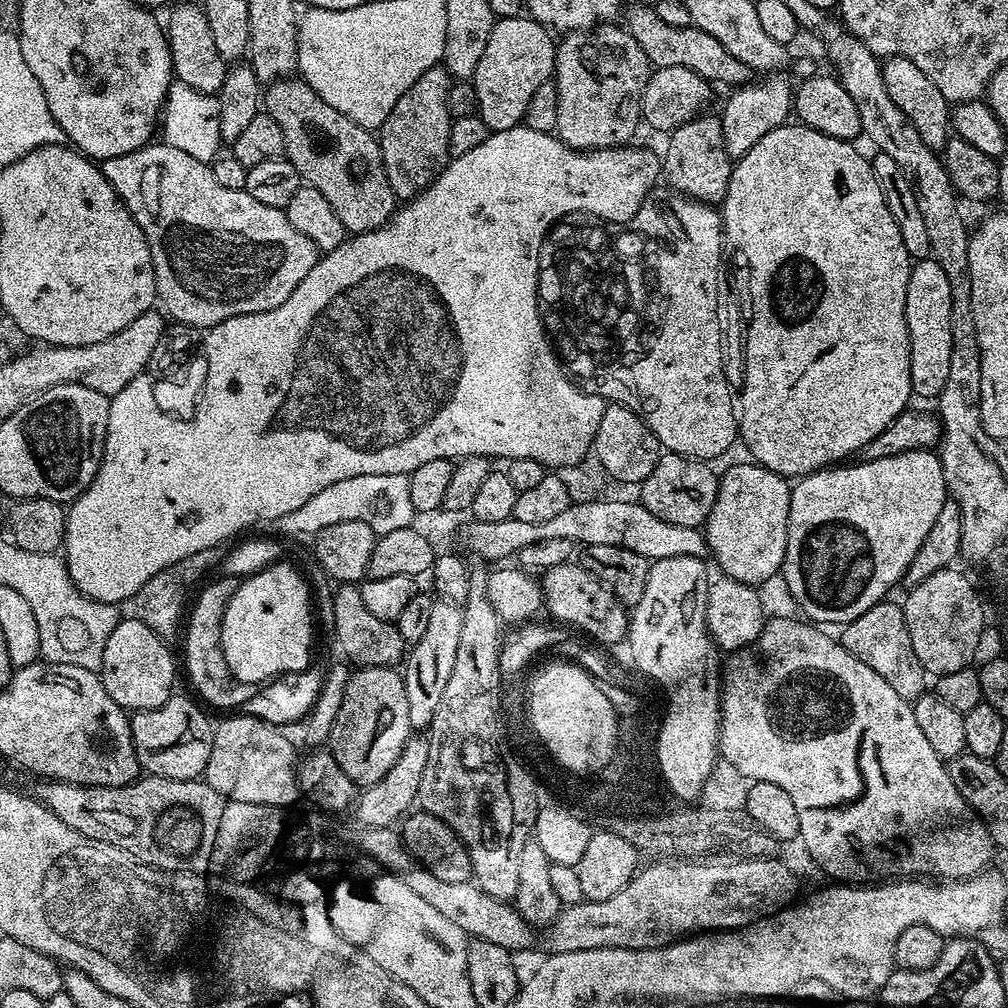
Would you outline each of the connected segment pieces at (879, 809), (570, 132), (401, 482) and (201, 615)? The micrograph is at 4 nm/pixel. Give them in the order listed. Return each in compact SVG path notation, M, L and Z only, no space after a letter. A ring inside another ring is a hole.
M769 619L765 623L763 632L760 633L758 648L768 655L768 660L772 663L772 672L728 672L724 676L724 689L719 689L718 699L720 701L720 734L718 737L718 752L726 752L730 754L730 759L738 764L739 769L744 770L748 776L757 780L769 780L774 782L774 786L782 786L782 790L786 790L786 794L790 794L790 798L794 802L794 806L798 806L798 822L800 823L799 839L804 840L804 848L812 855L812 860L825 872L828 876L837 876L835 879L840 882L884 882L889 878L947 878L950 880L963 880L966 876L976 876L978 873L985 871L989 867L988 864L992 860L992 852L994 853L994 845L990 834L986 830L986 826L980 821L976 811L966 802L966 798L962 798L960 788L954 786L954 782L948 773L948 765L940 759L938 754L934 754L934 746L930 746L926 734L922 734L922 730L918 726L918 718L914 718L914 710L909 701L902 698L902 694L895 692L891 686L886 683L886 678L874 674L874 670L870 670L870 666L866 666L866 662L858 662L858 658L854 658L854 654L850 654L850 650L846 650L840 644L839 639L827 636L827 631L821 630L815 623L800 620L772 620Z
M608 22L595 30L570 32L556 45L554 83L558 90L558 122L555 135L569 148L618 148L627 145L636 127L641 127L640 99L646 90L650 65L642 46L638 46L627 27L616 26Z
M362 474L358 478L346 478L342 482L334 482L334 486L326 486L306 506L298 506L290 514L286 514L278 522L292 540L315 541L316 536L326 526L334 526L338 522L366 522L377 534L390 530L402 530L413 523L417 515L410 502L410 482L405 474Z
M225 574L221 575L220 578L221 580L216 580L213 584L205 583L199 589L199 592L201 591L200 597L197 598L196 605L194 605L194 600L190 611L187 613L186 627L182 632L182 640L184 636L182 668L183 671L184 668L188 671L188 680L192 683L193 688L191 691L209 709L232 708L228 710L240 710L243 709L244 704L250 702L254 688L253 685L243 684L241 680L234 678L230 666L226 666L226 654L222 654L222 618L226 614L226 606L230 602L230 598L234 598L238 580L235 576Z

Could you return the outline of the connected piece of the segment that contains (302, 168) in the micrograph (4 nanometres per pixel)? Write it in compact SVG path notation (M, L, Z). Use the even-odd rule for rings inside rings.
M302 78L273 80L263 93L262 108L270 118L274 118L274 122L278 122L284 139L284 156L300 173L301 181L326 197L326 202L334 206L334 214L338 214L345 230L352 234L372 232L376 228L383 228L392 219L398 201L385 172L379 139L369 129L358 126L352 119L323 102Z

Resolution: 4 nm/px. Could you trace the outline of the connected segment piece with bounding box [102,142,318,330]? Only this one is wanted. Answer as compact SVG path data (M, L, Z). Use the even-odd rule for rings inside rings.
M149 142L143 148L134 150L130 154L122 154L118 158L103 161L102 167L104 177L114 186L114 190L120 195L120 201L130 210L134 222L138 222L138 226L150 246L150 258L156 279L156 295L159 303L161 305L164 303L163 311L169 317L172 315L171 319L177 324L186 324L197 330L207 330L216 324L226 322L226 318L274 310L274 306L282 306L282 302L286 302L286 298L290 298L290 294L294 294L298 282L302 282L302 278L306 278L306 274L310 274L310 270L317 262L318 249L314 246L314 242L310 242L310 238L306 238L306 234L298 234L298 230L294 230L294 226L290 226L290 218L285 209L265 206L262 202L258 202L258 198L250 198L250 194L242 188L230 190L226 186L221 186L214 179L212 164L204 164L198 158L193 158L191 154L185 154L183 150L178 150L178 146L170 146L163 142Z

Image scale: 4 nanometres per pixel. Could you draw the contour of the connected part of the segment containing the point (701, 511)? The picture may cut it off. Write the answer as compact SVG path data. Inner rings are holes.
M665 451L658 466L654 466L644 483L639 485L639 503L643 504L646 510L650 510L654 518L662 518L662 522L674 522L674 526L700 528L707 524L710 510L714 510L720 485L717 473L712 473L712 467L711 463L703 460L691 460L689 456Z

